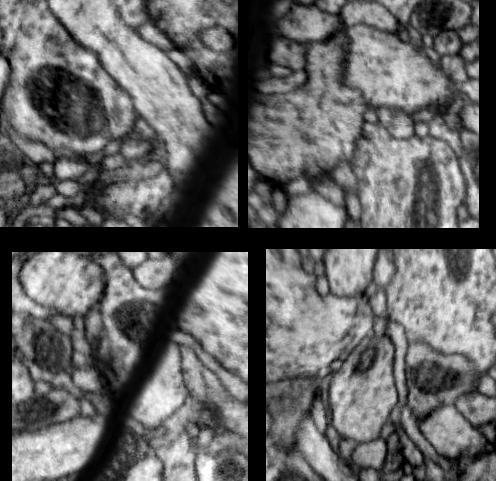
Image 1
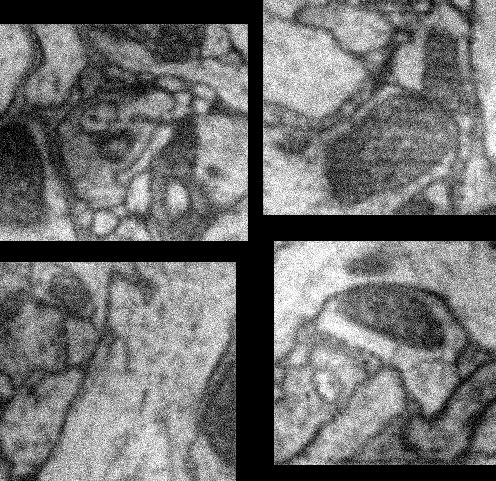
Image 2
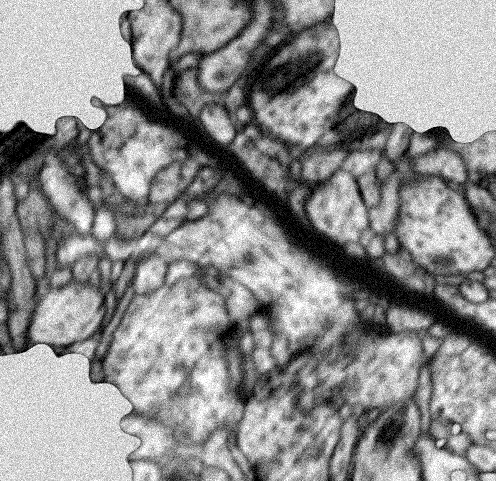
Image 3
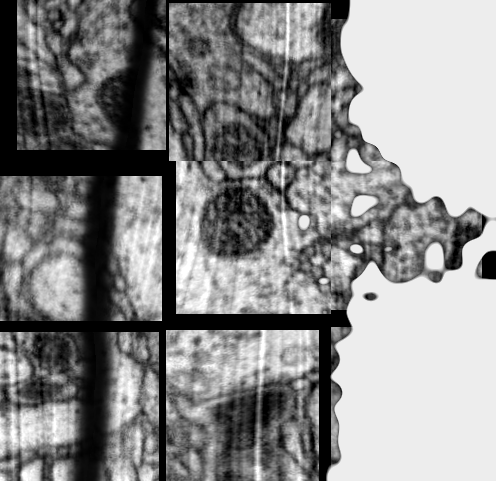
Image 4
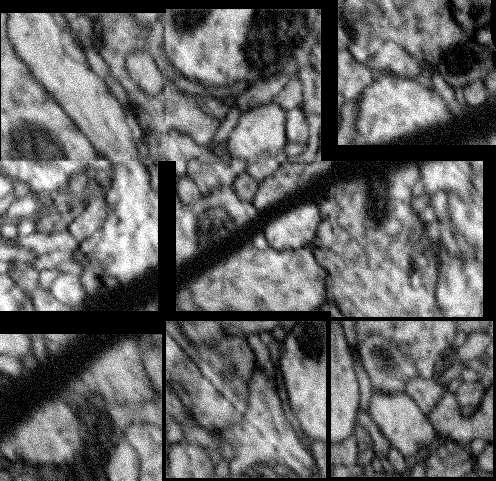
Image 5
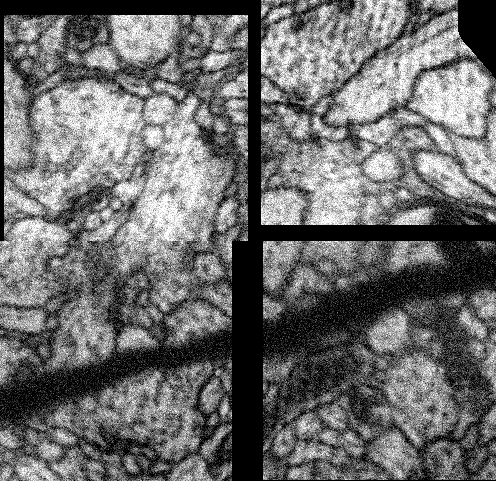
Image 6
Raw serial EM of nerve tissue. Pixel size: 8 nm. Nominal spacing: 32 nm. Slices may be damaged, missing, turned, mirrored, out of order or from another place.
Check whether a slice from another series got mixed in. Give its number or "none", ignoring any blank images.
2

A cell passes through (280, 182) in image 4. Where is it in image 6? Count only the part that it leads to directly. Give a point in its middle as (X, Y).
(207, 268)

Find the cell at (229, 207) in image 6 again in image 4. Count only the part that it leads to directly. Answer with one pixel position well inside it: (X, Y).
(212, 170)

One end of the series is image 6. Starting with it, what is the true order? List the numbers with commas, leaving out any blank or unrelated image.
6, 3, 5, 1, 4

